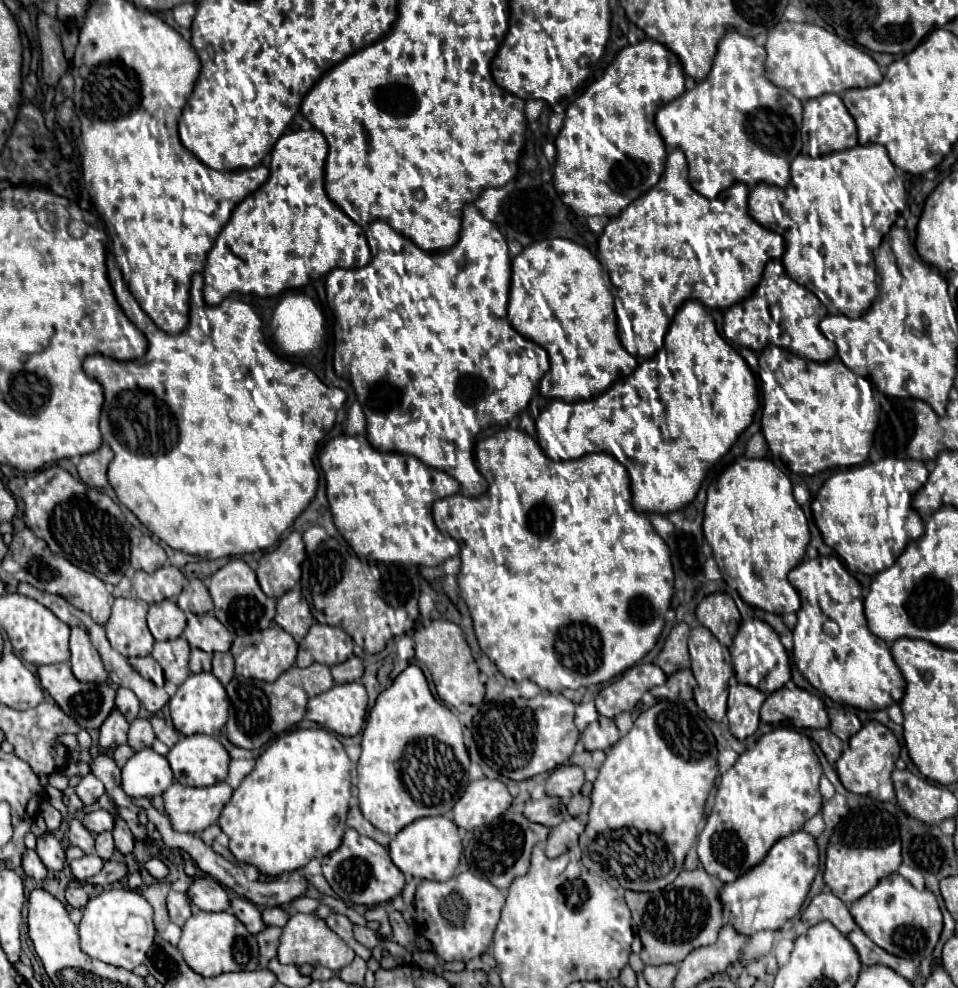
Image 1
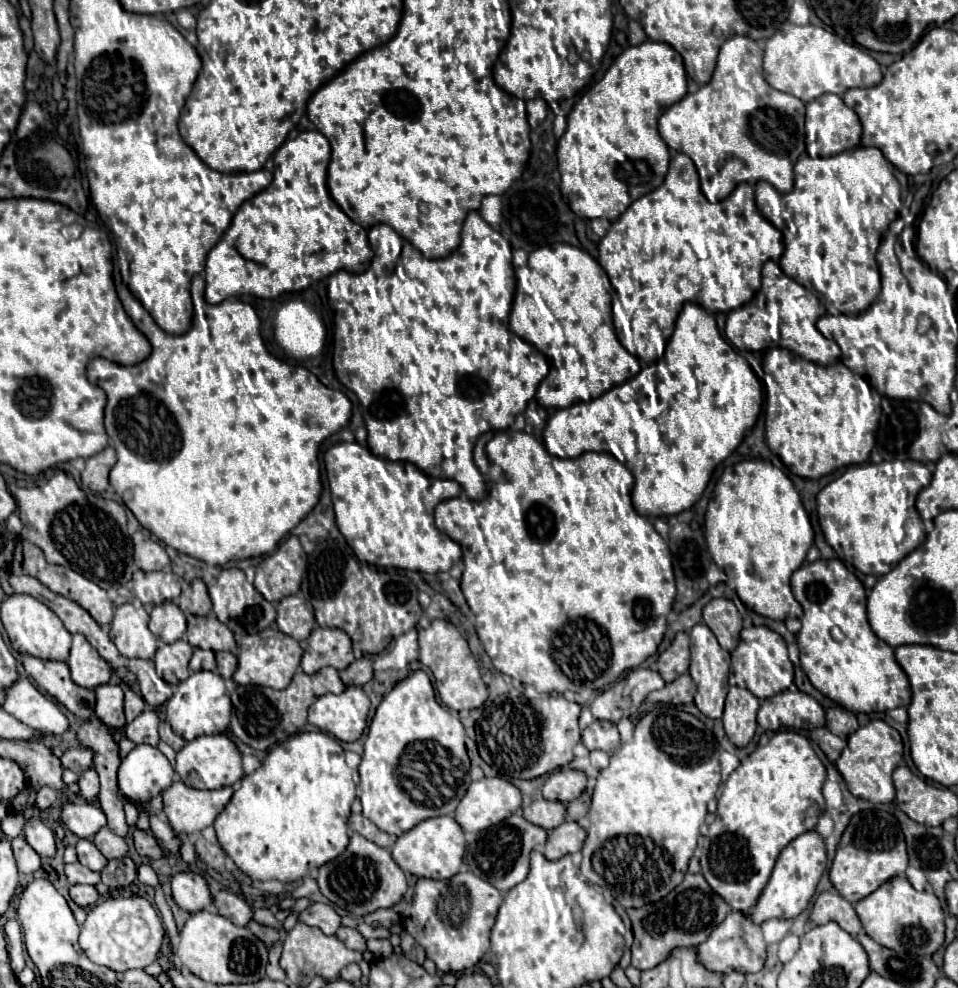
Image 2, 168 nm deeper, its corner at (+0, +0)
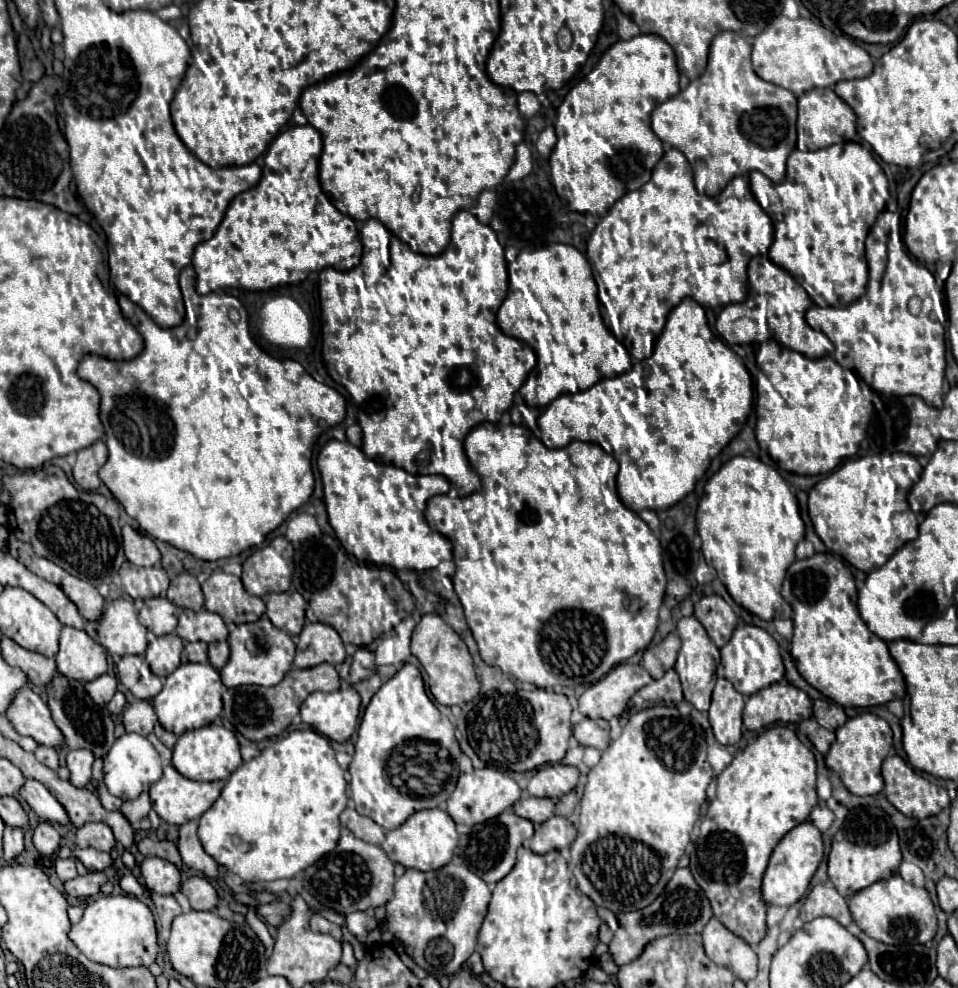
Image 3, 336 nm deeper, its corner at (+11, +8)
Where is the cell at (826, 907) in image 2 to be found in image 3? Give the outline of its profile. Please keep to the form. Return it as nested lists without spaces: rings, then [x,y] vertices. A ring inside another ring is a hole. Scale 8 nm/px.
[[[831,884],[813,886],[809,896],[805,898],[805,904],[801,906],[799,916],[803,922],[811,922],[813,918],[819,918],[819,916],[829,916],[843,926],[851,924],[847,900]]]

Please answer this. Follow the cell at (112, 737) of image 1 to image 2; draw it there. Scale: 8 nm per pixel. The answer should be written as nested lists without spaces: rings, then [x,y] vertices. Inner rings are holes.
[[[102,684],[94,690],[96,694],[96,716],[104,720],[110,728],[122,728],[126,724],[124,718],[124,690],[118,684]]]

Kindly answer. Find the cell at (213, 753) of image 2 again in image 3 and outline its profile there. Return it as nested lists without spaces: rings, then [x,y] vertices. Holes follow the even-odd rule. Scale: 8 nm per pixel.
[[[221,724],[203,726],[197,730],[189,730],[177,738],[177,744],[173,748],[173,766],[177,772],[181,772],[185,778],[195,781],[227,780],[231,772],[241,764],[239,744],[231,730],[223,728]]]

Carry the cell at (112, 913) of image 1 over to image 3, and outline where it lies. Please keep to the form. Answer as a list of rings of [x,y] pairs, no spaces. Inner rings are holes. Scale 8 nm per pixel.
[[[109,894],[89,902],[83,918],[71,926],[69,938],[89,960],[113,968],[149,966],[157,958],[153,914],[139,898],[129,894]]]

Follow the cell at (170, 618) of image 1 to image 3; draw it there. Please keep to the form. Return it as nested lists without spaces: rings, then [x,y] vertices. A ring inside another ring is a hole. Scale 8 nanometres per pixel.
[[[149,598],[139,612],[139,622],[155,636],[171,634],[177,626],[177,606],[167,598]]]

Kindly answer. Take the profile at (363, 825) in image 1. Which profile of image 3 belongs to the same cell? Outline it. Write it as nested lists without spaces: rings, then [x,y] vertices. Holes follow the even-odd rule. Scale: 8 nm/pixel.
[[[349,806],[341,812],[341,826],[349,828],[357,838],[361,838],[369,844],[381,844],[385,840],[385,830],[381,826],[377,826],[371,818],[357,814],[353,806]]]

